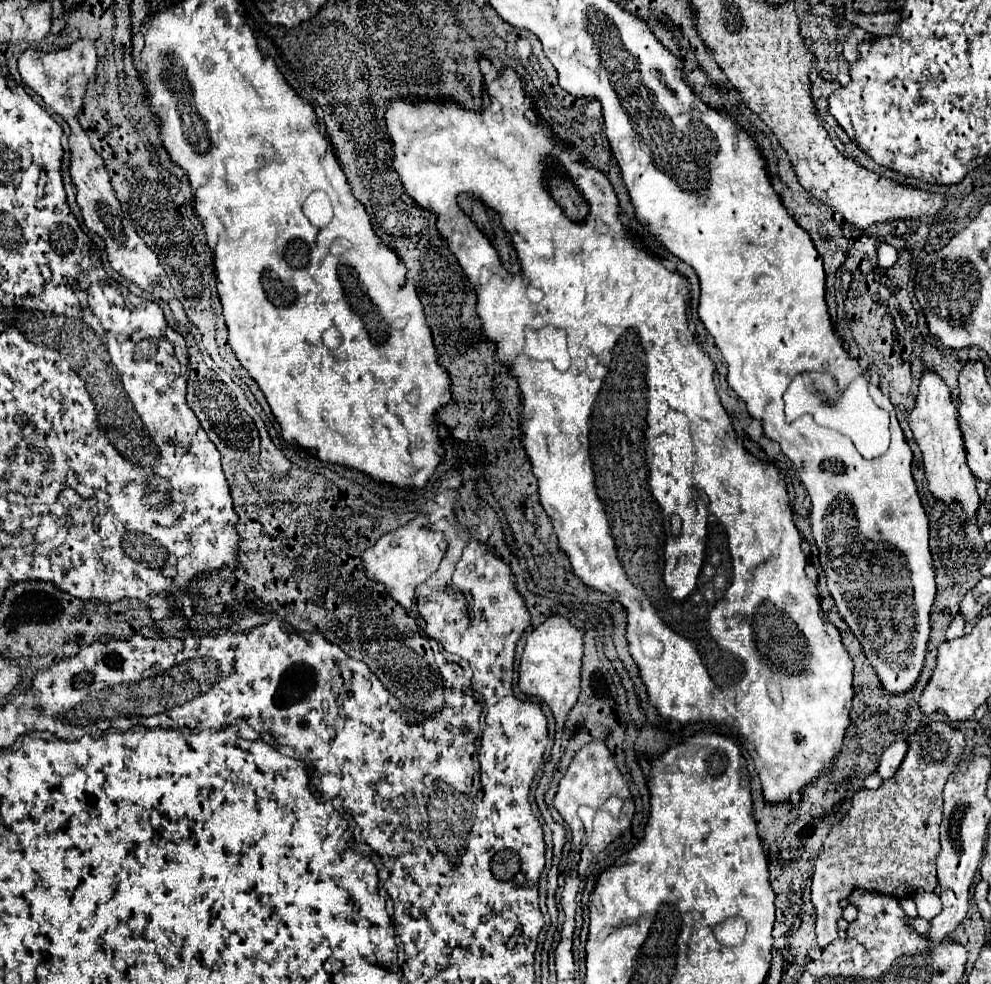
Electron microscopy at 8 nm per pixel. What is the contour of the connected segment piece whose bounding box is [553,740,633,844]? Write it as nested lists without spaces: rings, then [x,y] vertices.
[[[601,740],[593,742],[593,744],[585,744],[573,758],[567,774],[561,778],[559,782],[559,790],[553,798],[553,804],[555,808],[559,810],[559,814],[565,818],[567,826],[571,828],[573,832],[573,844],[581,844],[581,840],[585,838],[585,828],[583,828],[583,822],[581,818],[577,816],[577,810],[581,806],[589,806],[589,808],[595,808],[595,810],[605,810],[609,812],[613,818],[619,818],[621,814],[621,808],[623,808],[623,802],[625,806],[633,804],[633,798],[631,798],[631,792],[629,792],[629,786],[625,782],[625,778],[621,776],[619,768],[615,766],[615,758],[613,758],[613,752],[609,748],[605,748],[605,744],[601,744]]]

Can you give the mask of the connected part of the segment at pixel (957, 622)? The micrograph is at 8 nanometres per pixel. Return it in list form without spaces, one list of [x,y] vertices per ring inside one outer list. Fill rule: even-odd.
[[[957,614],[947,630],[947,640],[953,640],[953,638],[961,638],[965,634],[965,620],[961,614]]]

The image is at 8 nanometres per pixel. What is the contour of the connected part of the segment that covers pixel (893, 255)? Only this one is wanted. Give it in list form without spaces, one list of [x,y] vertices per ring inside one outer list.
[[[881,242],[877,246],[877,256],[879,256],[879,266],[881,268],[891,268],[895,262],[897,262],[897,248],[887,244],[887,242]]]

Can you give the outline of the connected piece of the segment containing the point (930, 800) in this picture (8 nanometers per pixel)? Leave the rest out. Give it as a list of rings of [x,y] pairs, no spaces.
[[[931,722],[927,724],[923,730],[917,730],[913,732],[909,738],[907,738],[907,744],[909,744],[909,750],[907,750],[907,756],[905,760],[901,762],[901,768],[895,772],[893,778],[885,780],[883,786],[879,790],[861,790],[853,796],[853,806],[849,810],[849,814],[841,820],[841,824],[835,824],[833,830],[829,832],[825,844],[823,844],[823,852],[819,854],[817,862],[815,862],[815,872],[813,872],[813,884],[811,884],[811,900],[815,904],[815,910],[817,910],[817,944],[821,948],[825,948],[827,944],[831,944],[835,938],[837,938],[837,920],[841,918],[841,900],[849,898],[853,894],[853,890],[861,888],[861,890],[867,890],[867,892],[879,892],[879,894],[887,894],[887,896],[893,896],[893,898],[905,898],[905,896],[911,896],[915,890],[923,888],[923,890],[929,890],[933,892],[935,886],[937,886],[937,872],[935,872],[935,860],[937,860],[937,852],[939,852],[939,824],[941,824],[941,810],[943,810],[943,800],[941,800],[941,792],[943,792],[943,784],[947,780],[947,776],[955,770],[957,762],[961,762],[961,756],[965,752],[965,734],[957,728],[951,728],[949,724],[945,722]]]

